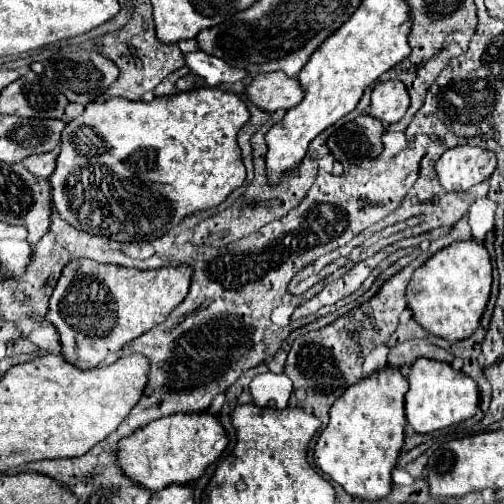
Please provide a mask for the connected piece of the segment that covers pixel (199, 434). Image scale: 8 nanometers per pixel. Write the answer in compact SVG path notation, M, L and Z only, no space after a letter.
M208 410L178 412L154 420L122 438L122 442L118 442L118 462L128 478L138 482L142 488L158 492L174 482L190 484L198 480L206 468L220 458L228 442L228 434L216 414L210 414Z

